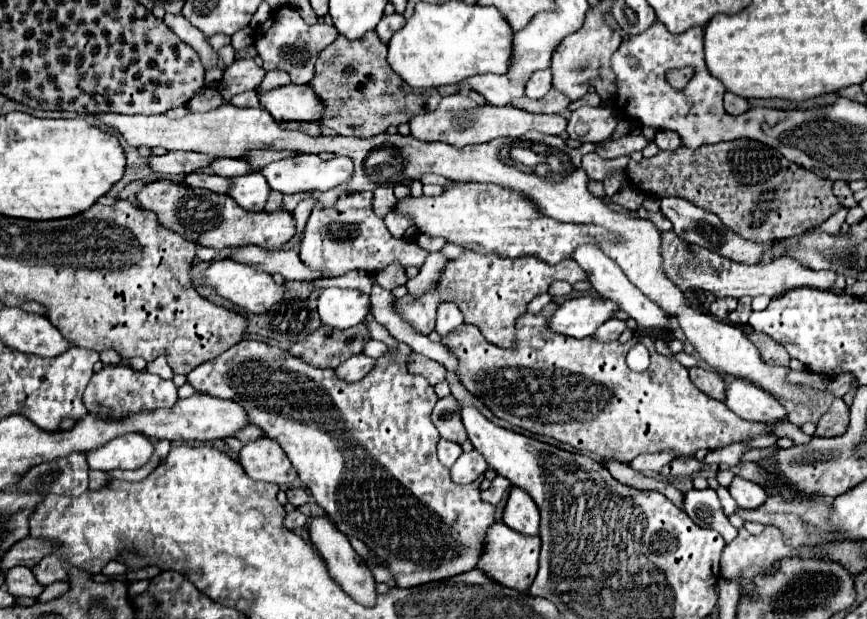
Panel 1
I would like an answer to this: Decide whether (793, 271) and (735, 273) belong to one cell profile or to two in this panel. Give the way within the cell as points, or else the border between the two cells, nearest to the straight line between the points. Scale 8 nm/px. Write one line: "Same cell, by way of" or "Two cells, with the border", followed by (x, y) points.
Same cell, by way of (764, 272)

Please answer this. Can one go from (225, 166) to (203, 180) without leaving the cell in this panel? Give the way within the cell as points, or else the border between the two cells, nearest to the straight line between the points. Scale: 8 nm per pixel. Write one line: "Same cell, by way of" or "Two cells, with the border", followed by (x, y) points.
Two cells, with the border (208, 171), (217, 174), (218, 176), (233, 177)

